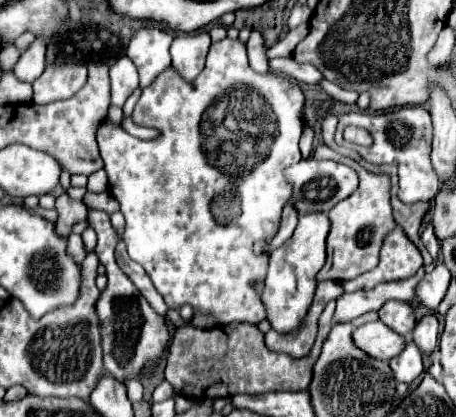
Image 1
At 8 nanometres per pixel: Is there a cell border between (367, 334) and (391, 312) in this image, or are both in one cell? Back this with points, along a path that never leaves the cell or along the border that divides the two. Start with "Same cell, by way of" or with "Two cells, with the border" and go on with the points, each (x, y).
Two cells, with the border (379, 320), (382, 321), (382, 323), (385, 323), (388, 327), (390, 327), (390, 329), (397, 331), (400, 335), (403, 335), (405, 338), (408, 339)

